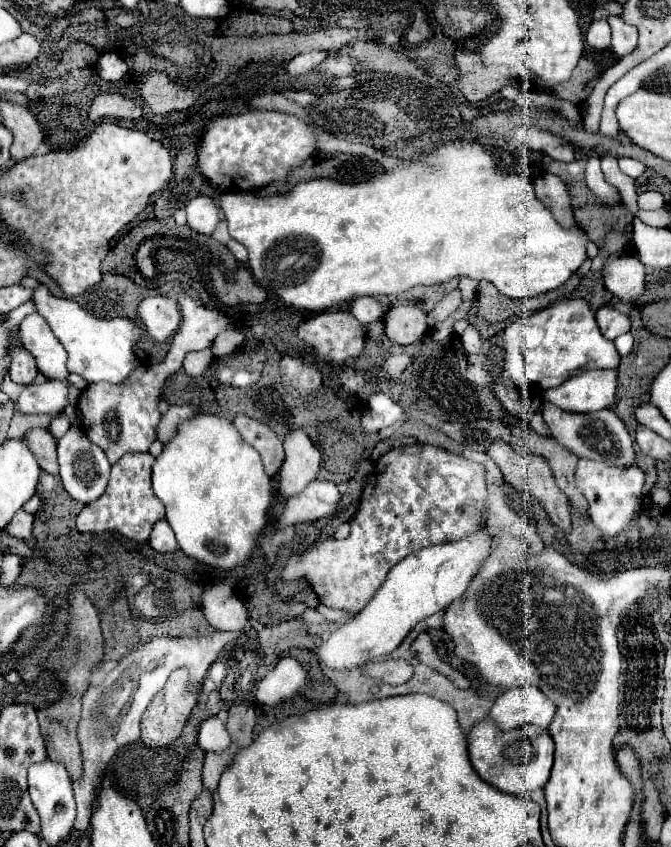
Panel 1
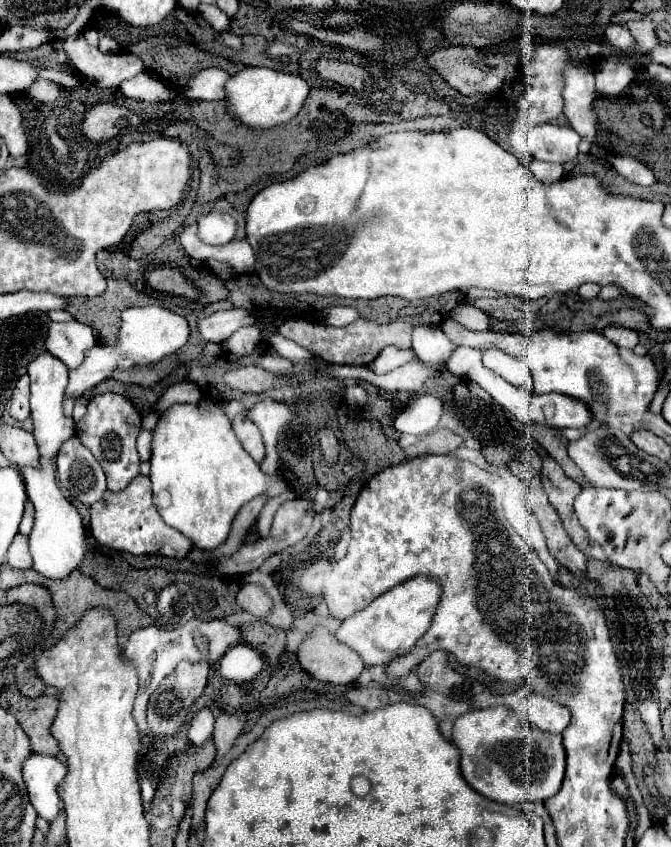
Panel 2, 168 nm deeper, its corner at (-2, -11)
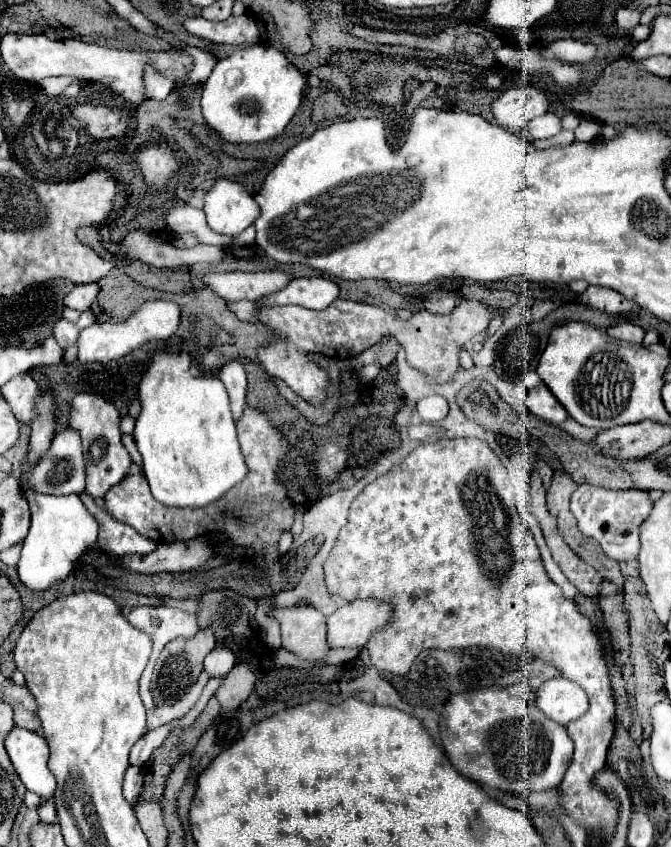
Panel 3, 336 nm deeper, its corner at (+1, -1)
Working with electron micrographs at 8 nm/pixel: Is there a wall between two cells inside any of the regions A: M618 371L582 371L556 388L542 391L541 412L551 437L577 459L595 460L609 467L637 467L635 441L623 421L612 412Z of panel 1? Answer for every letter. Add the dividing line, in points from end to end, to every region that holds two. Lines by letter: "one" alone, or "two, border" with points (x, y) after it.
A: two, border (544, 401), (551, 403), (561, 410), (576, 413), (588, 412), (604, 407), (610, 408)

